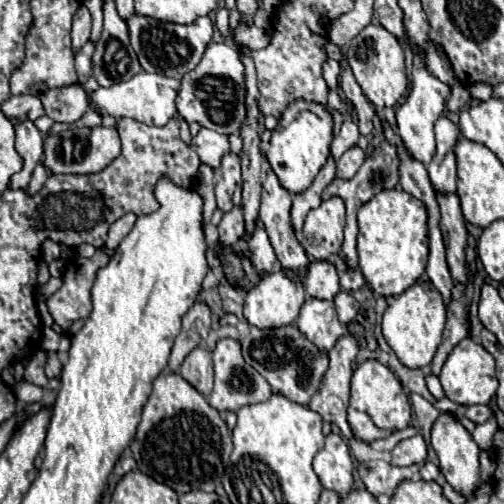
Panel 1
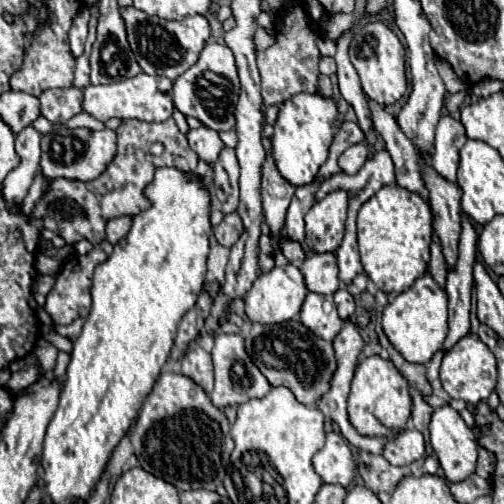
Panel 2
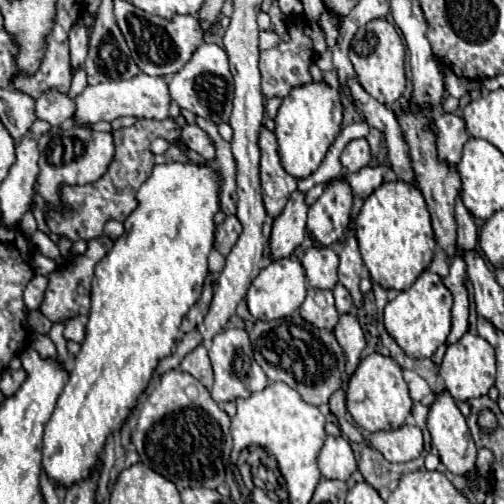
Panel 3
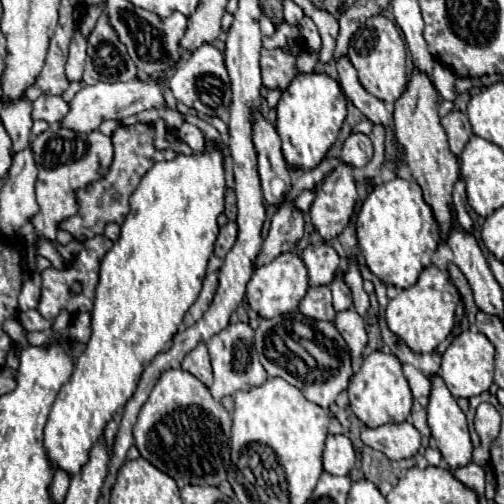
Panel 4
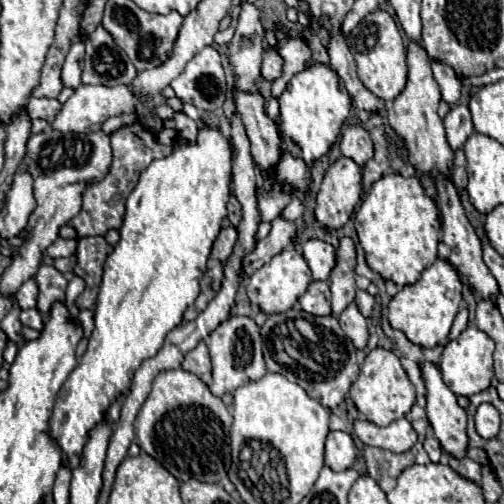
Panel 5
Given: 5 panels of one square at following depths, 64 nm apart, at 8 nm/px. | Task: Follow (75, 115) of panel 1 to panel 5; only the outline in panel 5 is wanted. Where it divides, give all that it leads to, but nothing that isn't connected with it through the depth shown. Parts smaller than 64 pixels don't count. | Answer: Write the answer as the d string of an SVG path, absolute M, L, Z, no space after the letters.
M30 98L28 100L28 106L26 106L26 112L28 112L28 116L32 118L32 120L36 120L36 118L42 118L42 120L48 120L48 122L52 122L54 120L54 116L56 116L56 112L62 108L62 104L58 102L58 100L54 100L54 98Z

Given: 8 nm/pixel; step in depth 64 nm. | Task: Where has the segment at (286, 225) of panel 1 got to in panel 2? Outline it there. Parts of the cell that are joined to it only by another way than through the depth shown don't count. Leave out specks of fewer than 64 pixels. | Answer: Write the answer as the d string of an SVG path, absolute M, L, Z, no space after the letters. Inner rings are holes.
M262 138L262 144L266 148L266 160L262 166L262 208L264 218L272 230L272 236L280 244L280 236L276 236L276 228L284 224L284 212L288 210L290 198L294 196L296 186L290 184L276 168L276 162L272 158L272 144L270 138ZM284 244L284 248L280 248L282 254L286 256L288 262L296 262L296 260L304 260L304 252L300 248L300 244Z

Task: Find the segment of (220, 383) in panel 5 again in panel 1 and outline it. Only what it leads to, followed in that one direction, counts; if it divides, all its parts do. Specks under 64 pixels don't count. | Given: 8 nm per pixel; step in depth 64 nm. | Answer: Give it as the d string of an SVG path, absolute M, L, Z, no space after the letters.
M234 338L218 340L212 354L214 354L214 372L216 372L214 390L208 398L212 408L216 408L218 412L224 412L224 410L238 412L238 408L242 408L242 406L264 402L264 400L268 400L268 396L272 396L272 388L266 382L266 378L260 372L256 372L250 364L246 364L246 360L242 358L238 340L234 340Z

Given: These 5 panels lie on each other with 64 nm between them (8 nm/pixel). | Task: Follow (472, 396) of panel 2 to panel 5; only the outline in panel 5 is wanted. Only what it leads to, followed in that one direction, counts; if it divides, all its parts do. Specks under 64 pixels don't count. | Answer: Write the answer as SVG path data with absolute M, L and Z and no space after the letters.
M468 326L458 338L450 340L444 346L444 352L442 352L442 358L440 358L440 372L444 376L446 386L456 396L472 396L472 394L478 394L484 388L488 388L490 380L494 378L492 354L494 354L494 342L492 342L492 338L486 332Z

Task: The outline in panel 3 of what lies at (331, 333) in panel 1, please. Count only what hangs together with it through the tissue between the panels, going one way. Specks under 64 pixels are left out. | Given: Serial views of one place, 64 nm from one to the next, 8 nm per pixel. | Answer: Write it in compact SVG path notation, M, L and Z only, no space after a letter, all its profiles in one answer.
M308 288L308 296L300 306L300 314L306 322L314 324L316 328L328 328L328 330L334 330L336 320L340 316L334 308L332 292L316 288Z

